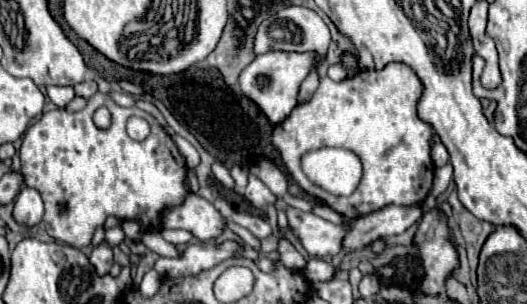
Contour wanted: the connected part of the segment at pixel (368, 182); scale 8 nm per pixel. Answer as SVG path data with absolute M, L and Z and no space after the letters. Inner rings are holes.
M391 62L381 70L359 70L341 82L321 78L313 98L293 108L285 122L273 130L273 144L295 178L295 182L311 196L323 200L345 218L359 218L389 204L421 204L433 182L431 138L433 126L417 114L417 102L423 84L417 74L403 62ZM341 146L353 150L363 162L363 178L349 196L335 196L313 184L301 170L303 154L323 148Z

